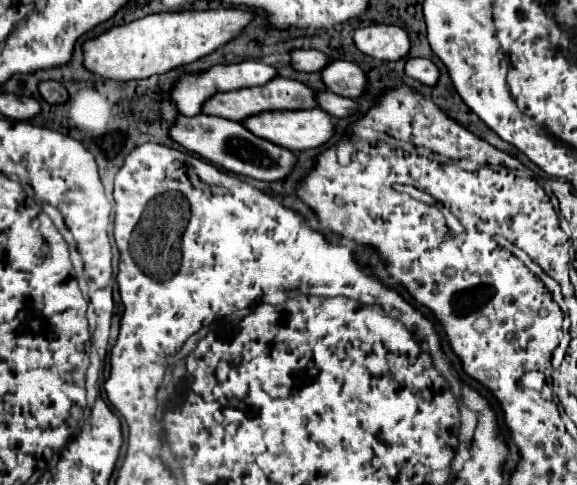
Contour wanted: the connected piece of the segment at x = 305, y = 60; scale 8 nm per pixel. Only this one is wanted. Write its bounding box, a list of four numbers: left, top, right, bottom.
[290,49,328,73]

